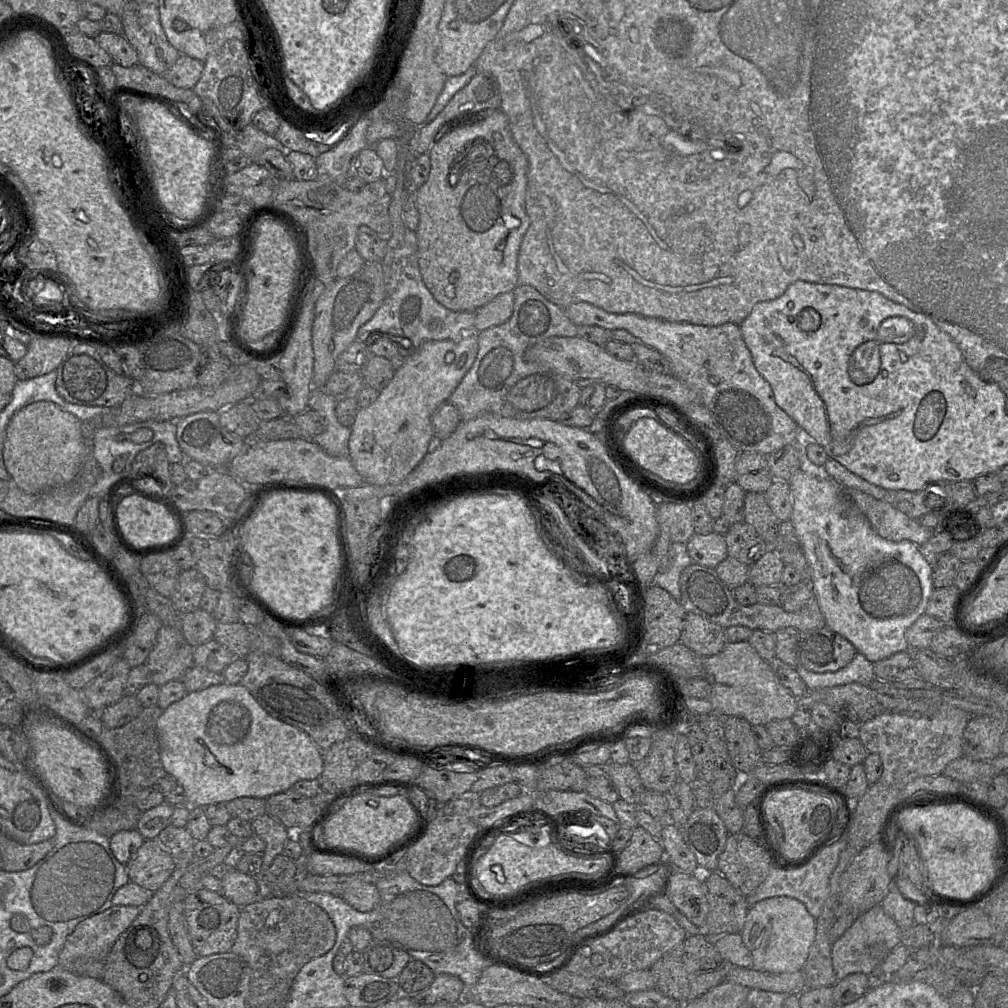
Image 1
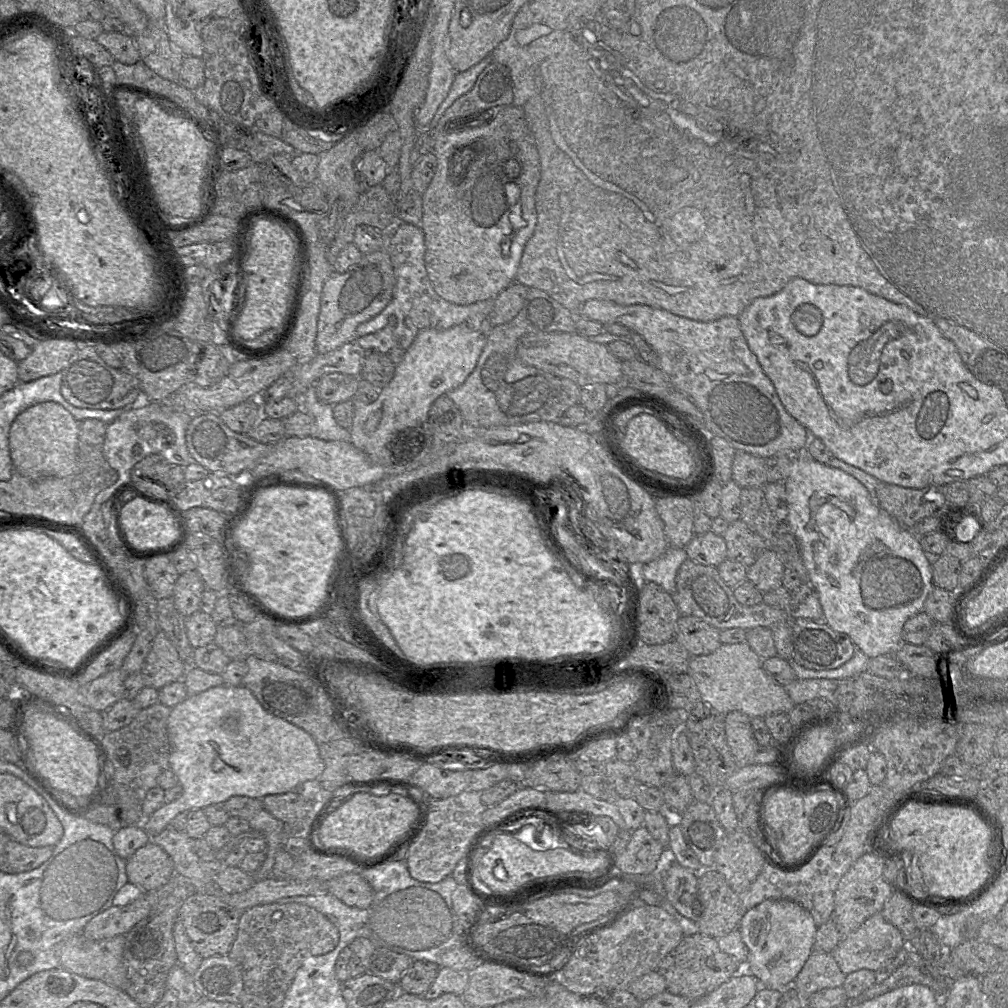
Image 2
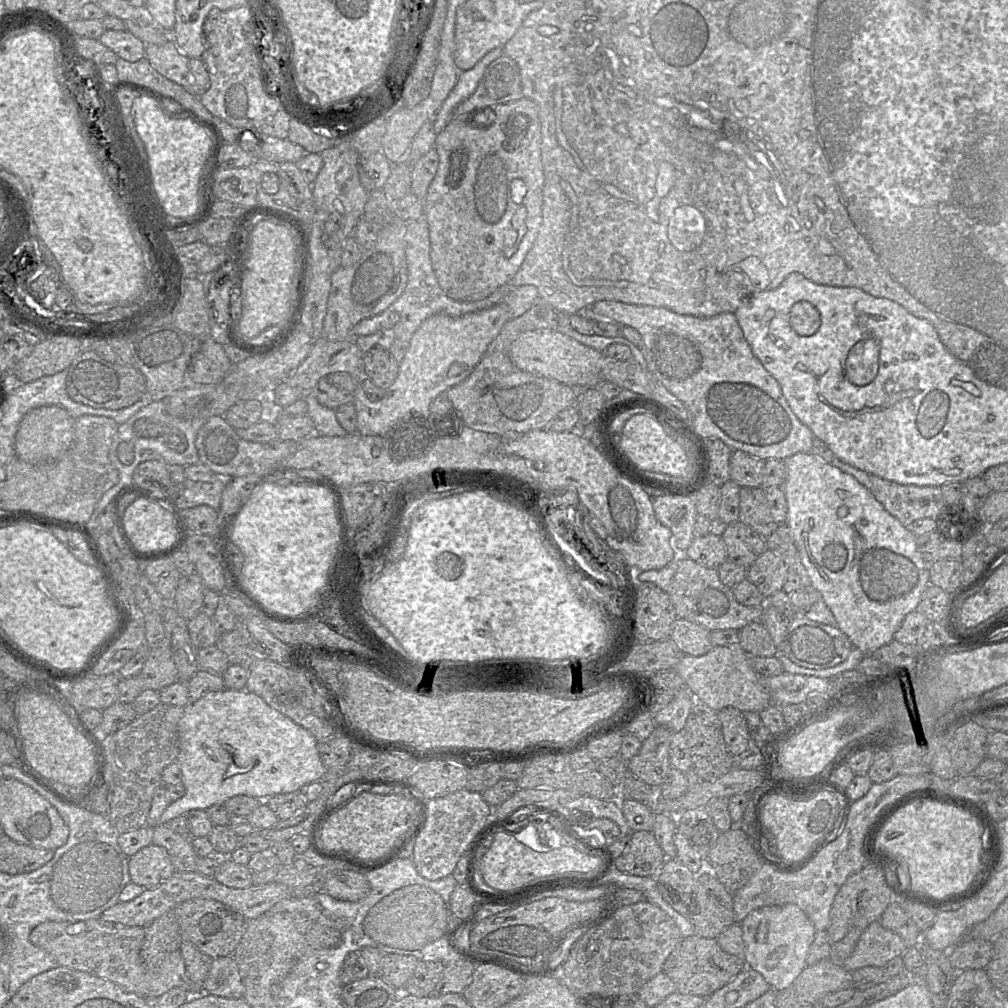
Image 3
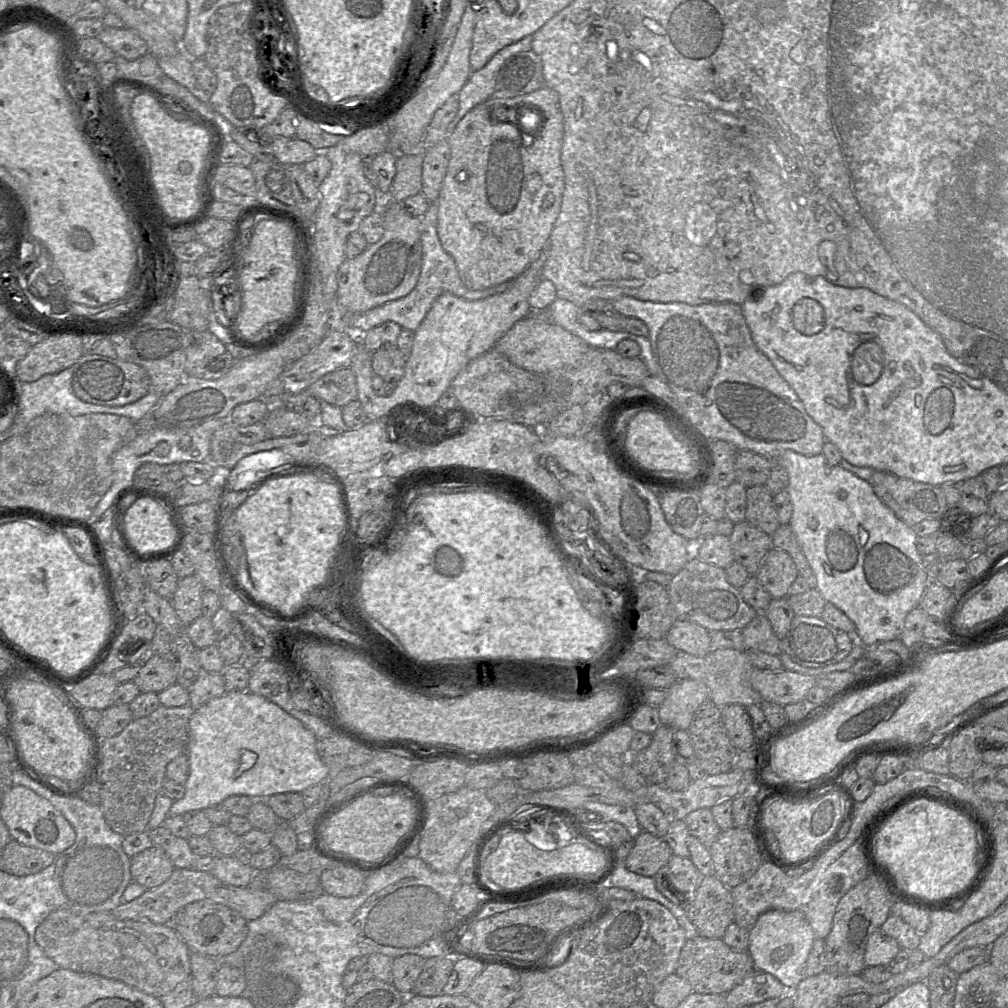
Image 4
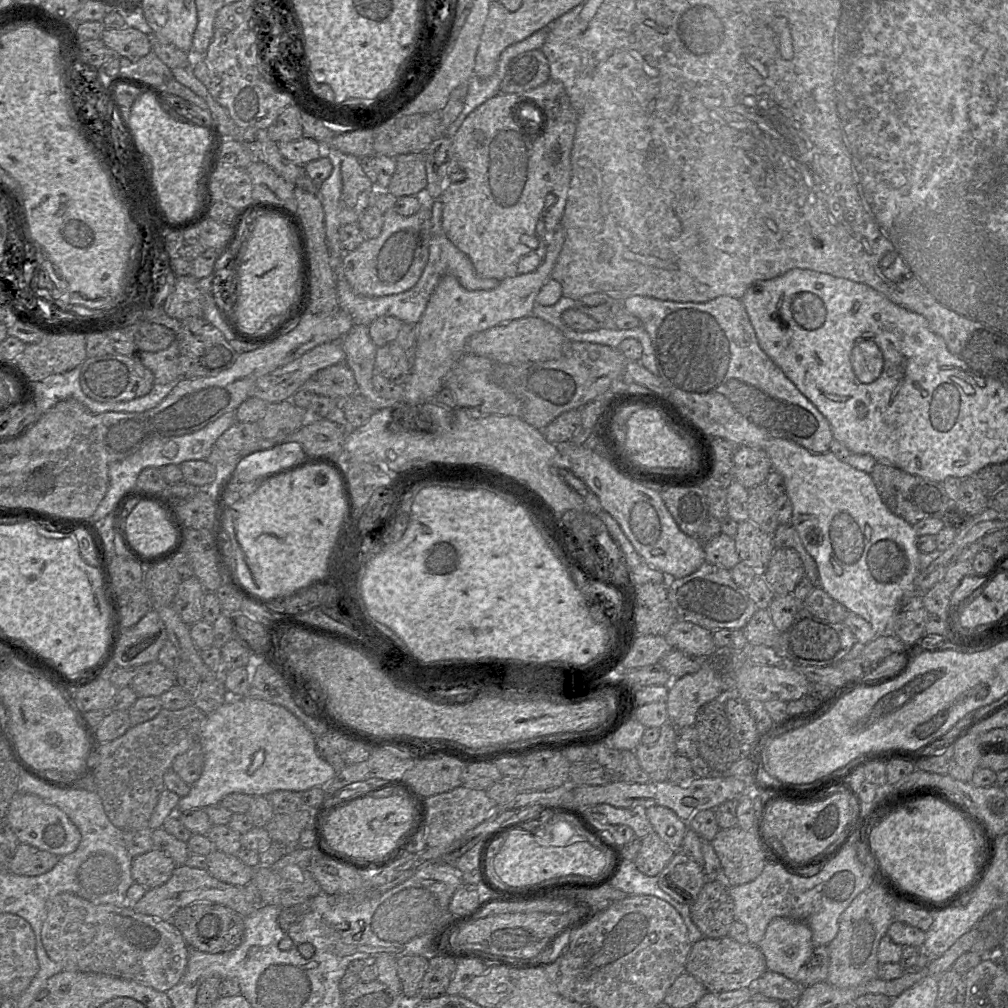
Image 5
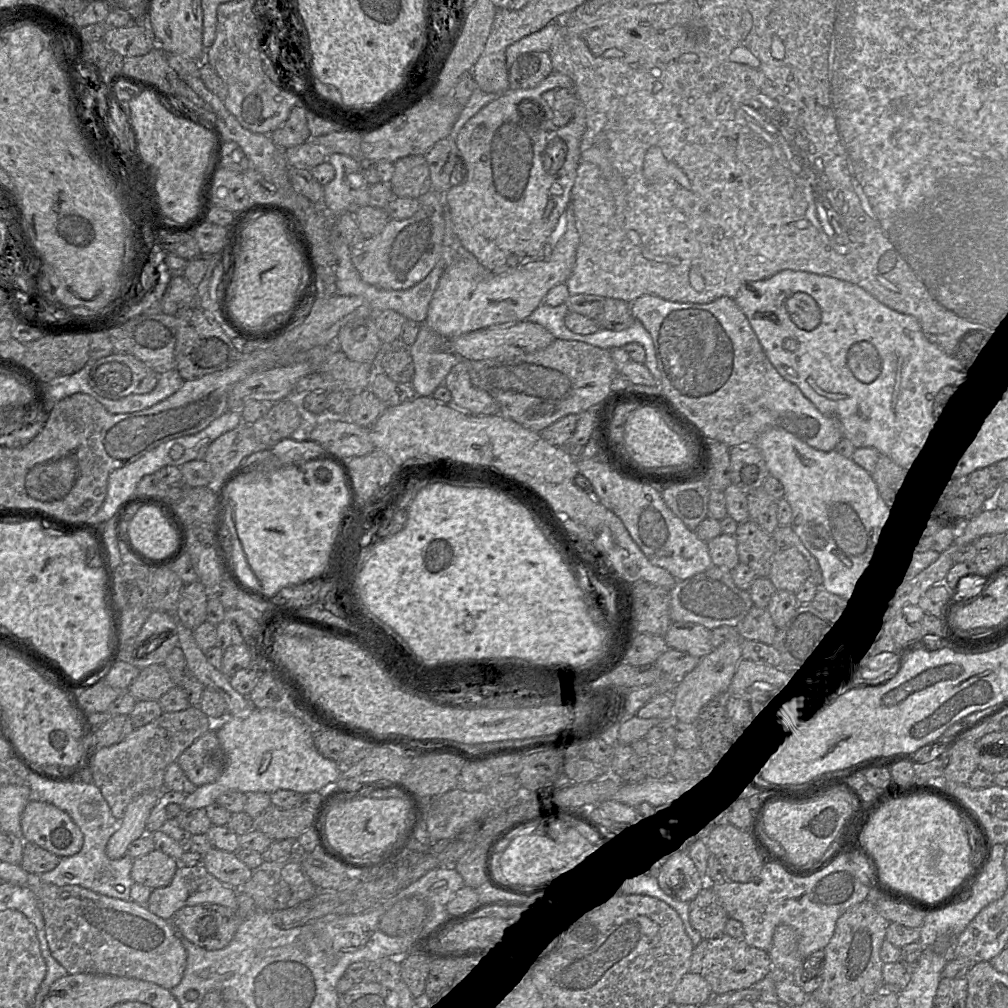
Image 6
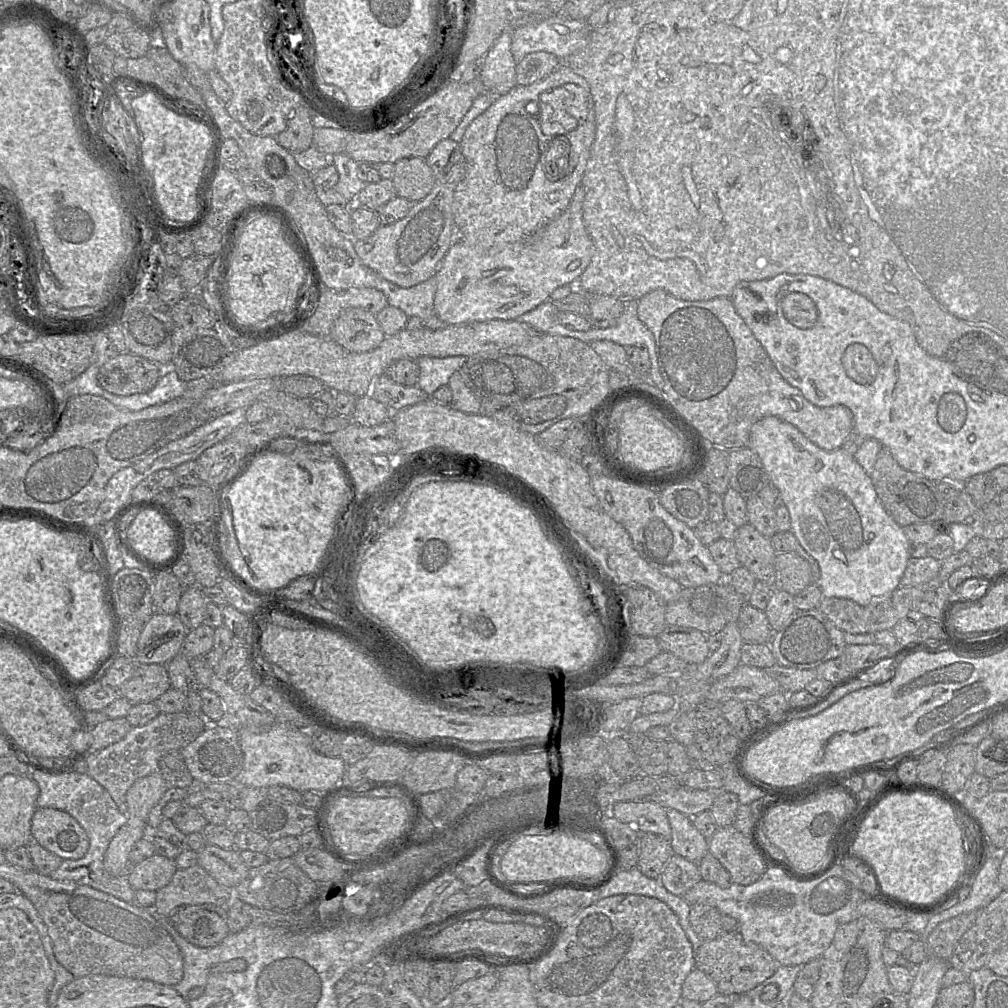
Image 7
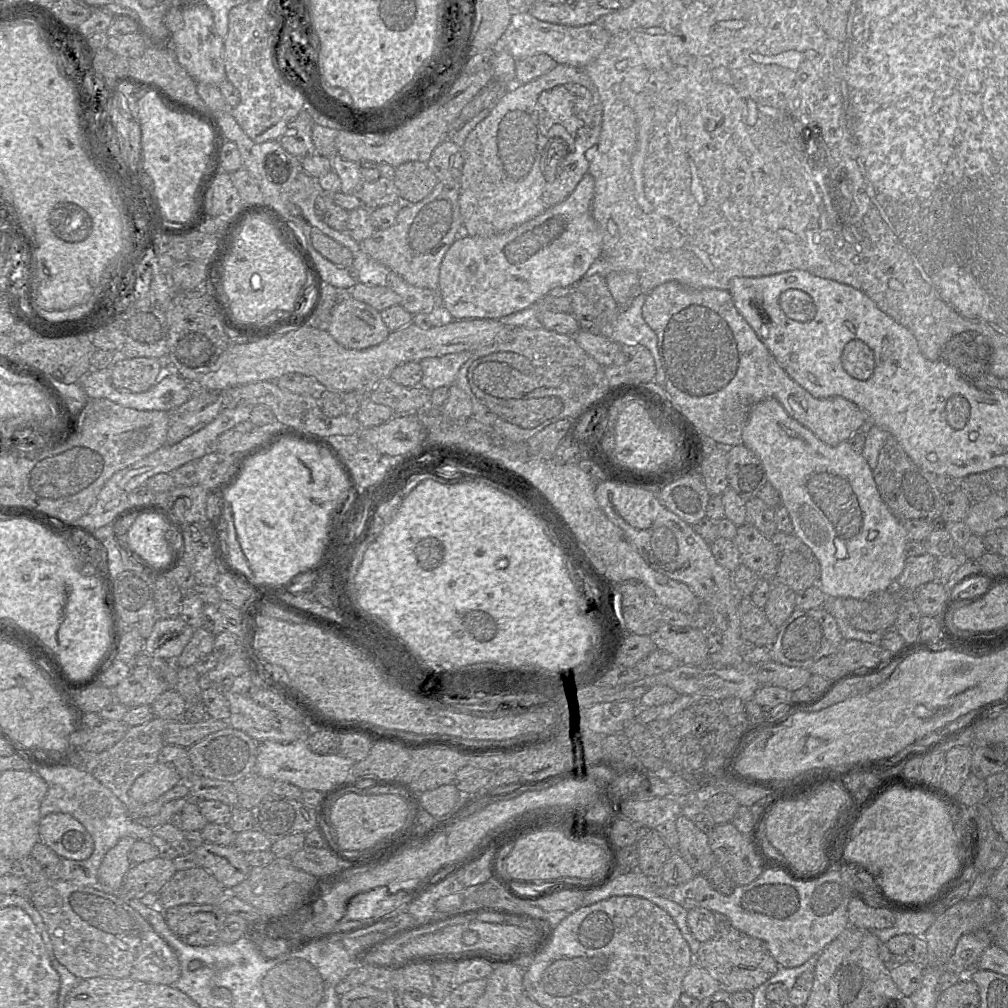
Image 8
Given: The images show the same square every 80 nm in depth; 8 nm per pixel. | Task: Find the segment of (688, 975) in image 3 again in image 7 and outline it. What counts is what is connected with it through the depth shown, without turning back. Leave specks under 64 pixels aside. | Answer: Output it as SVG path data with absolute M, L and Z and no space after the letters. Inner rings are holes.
M739 932L722 933L716 939L703 941L694 952L695 968L709 976L716 984L718 993L730 996L747 994L751 989L771 977L777 962L760 945L745 941Z

